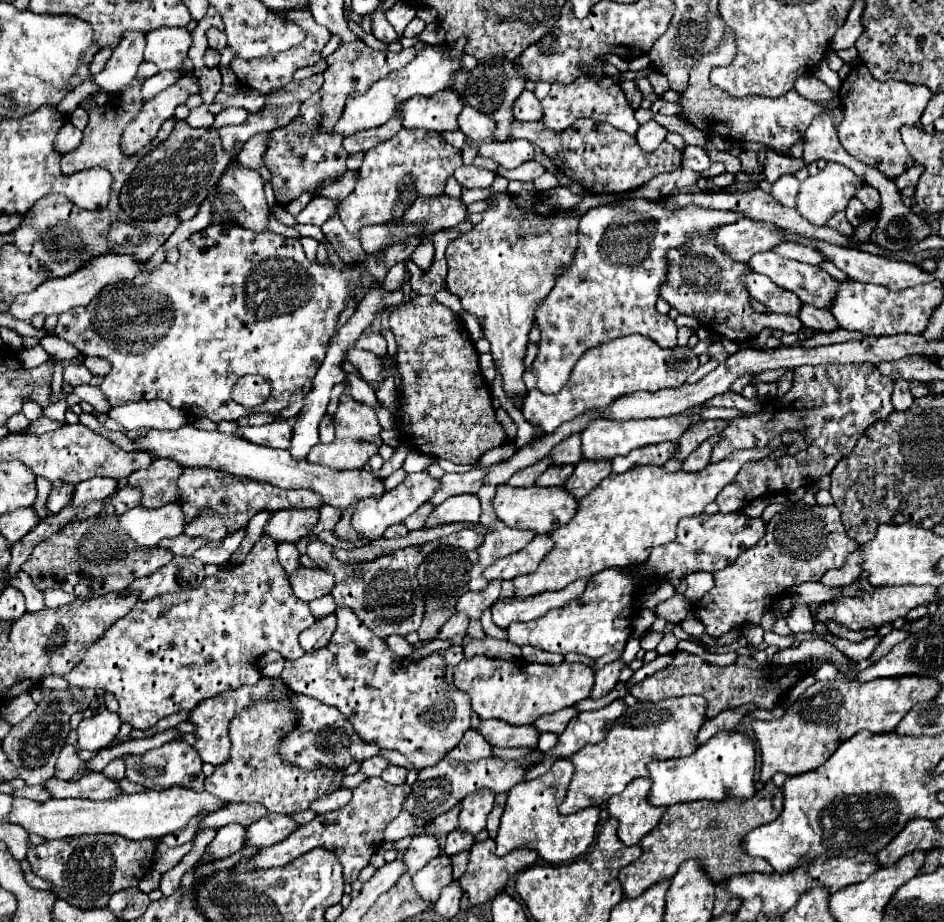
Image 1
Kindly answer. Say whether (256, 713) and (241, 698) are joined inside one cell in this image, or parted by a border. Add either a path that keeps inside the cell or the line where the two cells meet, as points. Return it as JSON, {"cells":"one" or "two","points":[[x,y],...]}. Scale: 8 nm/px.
{"cells":"two","points":[[215,766],[228,762],[231,751],[228,729],[232,719],[237,714],[240,714],[240,711],[252,705],[252,703],[272,696]]}

